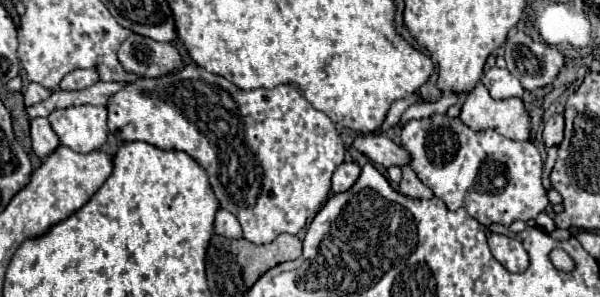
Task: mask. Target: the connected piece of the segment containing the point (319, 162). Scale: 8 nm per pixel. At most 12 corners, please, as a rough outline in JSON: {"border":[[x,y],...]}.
{"border":[[200,65],[110,97],[108,129],[192,155],[244,239],[298,235],[344,161],[292,85]]}

